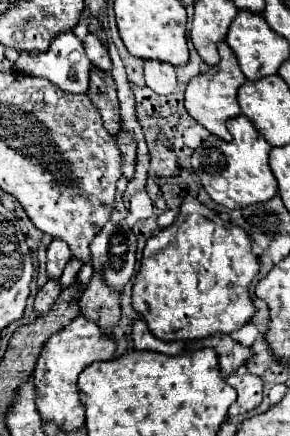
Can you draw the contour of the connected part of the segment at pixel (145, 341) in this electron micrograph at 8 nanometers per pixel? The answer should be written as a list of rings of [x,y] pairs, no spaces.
[[[138,321],[134,325],[134,331],[132,331],[132,339],[134,339],[134,347],[140,349],[140,351],[156,351],[156,353],[164,353],[164,355],[178,355],[182,353],[184,349],[184,343],[166,343],[166,341],[160,341],[156,339],[150,329],[146,327],[144,321]]]

